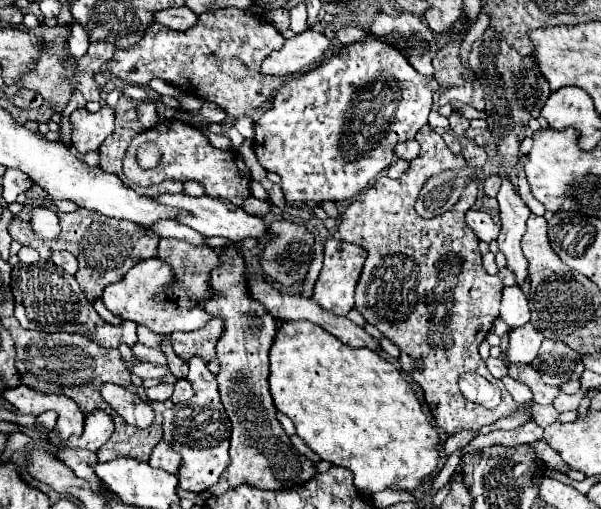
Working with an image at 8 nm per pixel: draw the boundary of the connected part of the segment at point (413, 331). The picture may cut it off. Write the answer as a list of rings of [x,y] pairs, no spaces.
[[[424,125],[418,131],[416,139],[422,149],[420,149],[420,155],[414,161],[410,161],[408,171],[400,179],[390,179],[386,175],[380,175],[372,183],[372,187],[368,187],[360,195],[356,195],[338,225],[338,233],[340,233],[342,241],[360,245],[368,253],[364,269],[362,269],[362,277],[356,285],[356,305],[354,307],[362,313],[362,317],[368,323],[378,327],[378,331],[384,337],[388,337],[390,341],[394,341],[400,347],[400,351],[402,351],[400,365],[408,373],[408,377],[412,377],[424,389],[428,407],[430,407],[438,427],[444,429],[446,433],[478,431],[482,425],[490,425],[496,419],[510,415],[518,407],[518,403],[510,397],[510,393],[506,389],[502,389],[502,403],[494,409],[486,409],[482,405],[476,405],[476,403],[464,399],[464,395],[460,393],[460,387],[458,387],[460,373],[478,373],[486,379],[494,379],[478,353],[478,345],[486,339],[494,319],[498,319],[498,315],[500,315],[498,307],[500,307],[500,297],[502,297],[502,289],[504,289],[504,283],[498,275],[488,275],[484,271],[482,255],[478,249],[480,241],[464,221],[466,211],[476,203],[478,177],[482,177],[482,169],[476,169],[476,179],[464,189],[464,195],[454,205],[454,209],[450,209],[444,215],[432,217],[432,219],[422,219],[416,213],[414,203],[416,203],[416,197],[418,197],[422,185],[428,181],[428,177],[442,173],[446,169],[462,171],[468,167],[468,161],[462,155],[454,155],[446,147],[444,139],[440,135],[436,135],[430,125]]]

